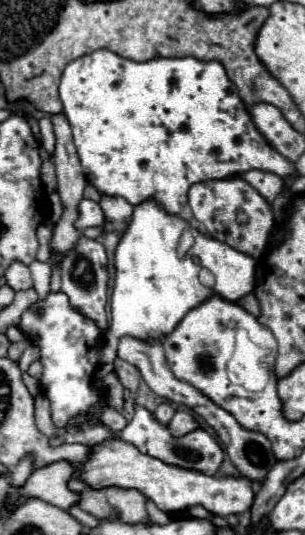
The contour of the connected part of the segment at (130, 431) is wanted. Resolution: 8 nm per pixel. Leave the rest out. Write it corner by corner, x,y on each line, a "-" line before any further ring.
134,405
134,416
132,421
118,433
120,439
124,439
126,443
132,443
138,451
154,457
154,459
160,459
164,461
166,465
176,465
176,467
182,467
182,469
192,469
192,471
200,471
204,475
216,475
220,465
222,465
222,459
224,459
224,451
222,447
218,445
218,441
204,429
196,429
192,431
190,435
184,435
184,437
172,437
170,431
160,425
152,413
148,409
144,409
142,405

